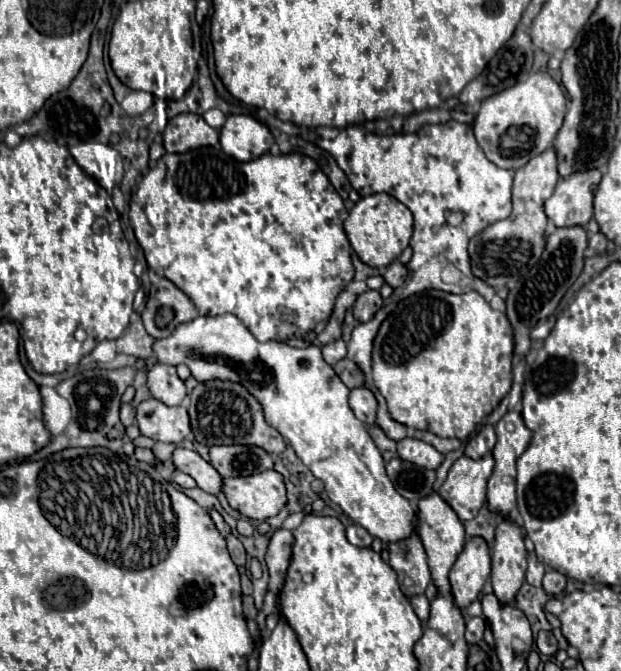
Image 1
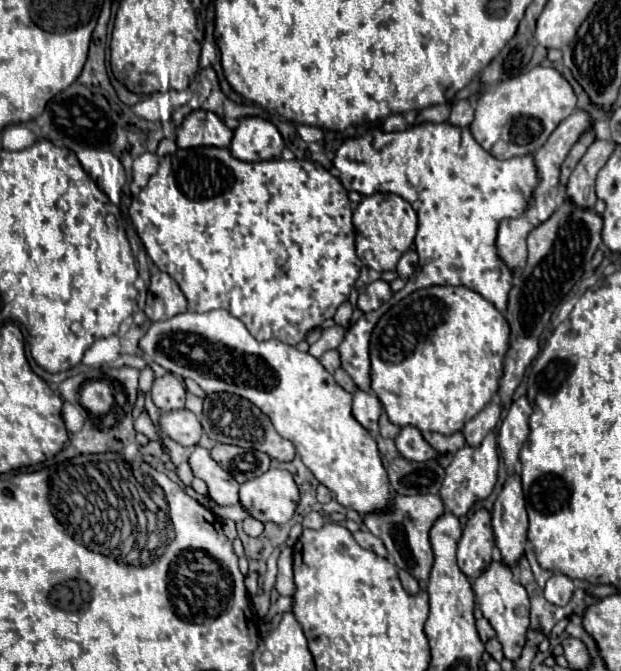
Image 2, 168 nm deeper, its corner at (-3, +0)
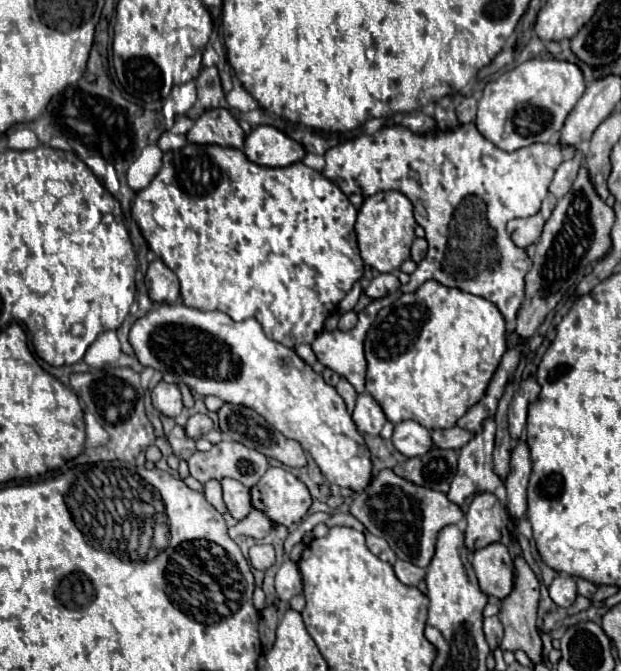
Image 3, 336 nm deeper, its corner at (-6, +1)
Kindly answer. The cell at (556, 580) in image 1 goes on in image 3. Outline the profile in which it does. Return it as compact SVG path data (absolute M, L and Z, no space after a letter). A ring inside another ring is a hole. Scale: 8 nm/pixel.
M557 575L553 583L549 585L549 597L559 605L559 607L569 607L575 597L577 597L577 585L575 579L569 575Z

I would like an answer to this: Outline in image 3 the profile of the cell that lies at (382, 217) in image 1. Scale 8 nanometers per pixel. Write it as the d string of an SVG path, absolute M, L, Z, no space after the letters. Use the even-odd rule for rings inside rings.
M381 191L367 197L359 209L355 223L357 243L361 249L361 259L375 267L379 273L393 273L409 259L409 249L415 239L415 219L411 201L399 191Z

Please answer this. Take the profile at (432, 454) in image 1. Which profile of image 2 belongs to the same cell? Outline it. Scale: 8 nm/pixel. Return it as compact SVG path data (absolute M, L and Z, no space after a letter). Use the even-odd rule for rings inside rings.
M404 426L404 428L400 430L400 434L394 438L394 442L396 442L398 452L400 452L406 460L422 462L422 460L436 458L434 448L422 438L420 430L414 428L414 426Z

